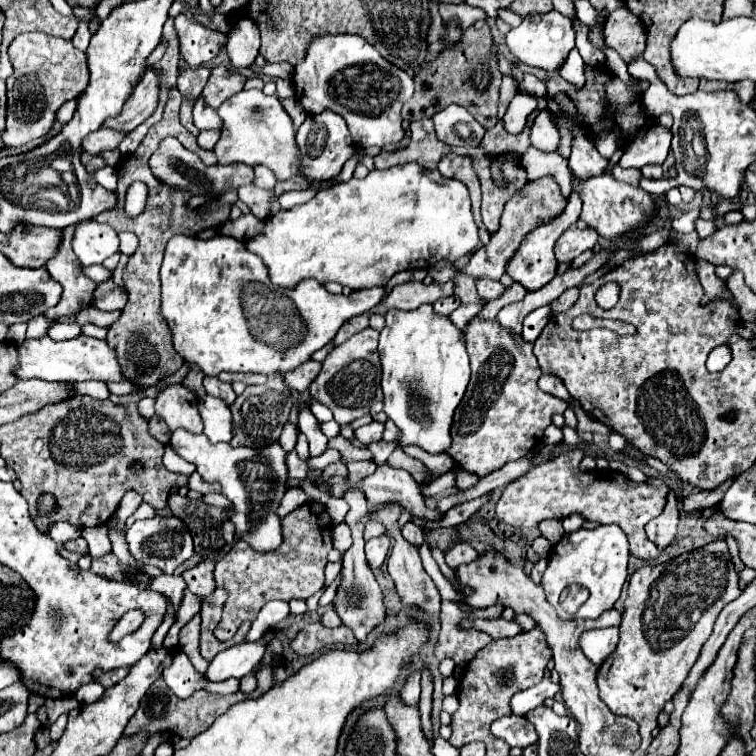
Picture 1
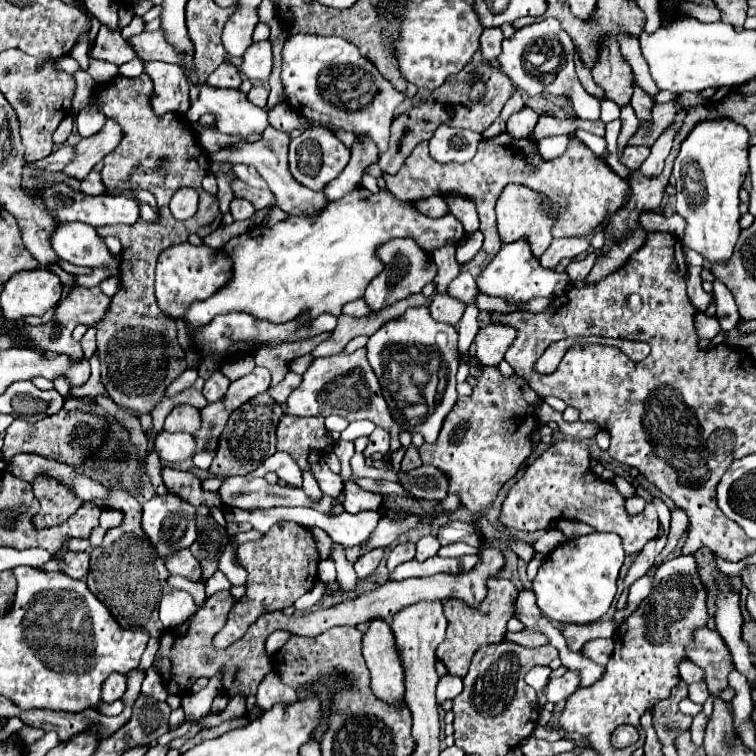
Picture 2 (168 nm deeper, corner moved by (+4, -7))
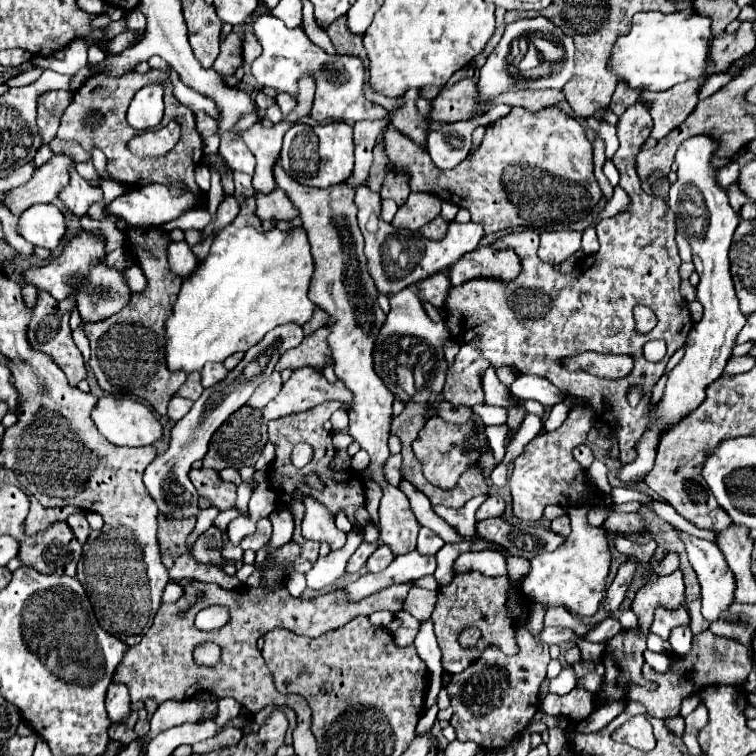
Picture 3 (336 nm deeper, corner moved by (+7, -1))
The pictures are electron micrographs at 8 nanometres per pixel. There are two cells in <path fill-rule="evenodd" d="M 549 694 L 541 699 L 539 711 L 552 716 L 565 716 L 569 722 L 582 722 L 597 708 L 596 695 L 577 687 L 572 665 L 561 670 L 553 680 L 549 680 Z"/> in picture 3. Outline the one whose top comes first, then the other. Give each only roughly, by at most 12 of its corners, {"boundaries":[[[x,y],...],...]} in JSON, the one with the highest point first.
{"boundaries":[[[572,665],[549,680],[548,691],[564,695],[576,687]],[[584,688],[549,693],[539,711],[582,722],[597,708],[596,695]]]}

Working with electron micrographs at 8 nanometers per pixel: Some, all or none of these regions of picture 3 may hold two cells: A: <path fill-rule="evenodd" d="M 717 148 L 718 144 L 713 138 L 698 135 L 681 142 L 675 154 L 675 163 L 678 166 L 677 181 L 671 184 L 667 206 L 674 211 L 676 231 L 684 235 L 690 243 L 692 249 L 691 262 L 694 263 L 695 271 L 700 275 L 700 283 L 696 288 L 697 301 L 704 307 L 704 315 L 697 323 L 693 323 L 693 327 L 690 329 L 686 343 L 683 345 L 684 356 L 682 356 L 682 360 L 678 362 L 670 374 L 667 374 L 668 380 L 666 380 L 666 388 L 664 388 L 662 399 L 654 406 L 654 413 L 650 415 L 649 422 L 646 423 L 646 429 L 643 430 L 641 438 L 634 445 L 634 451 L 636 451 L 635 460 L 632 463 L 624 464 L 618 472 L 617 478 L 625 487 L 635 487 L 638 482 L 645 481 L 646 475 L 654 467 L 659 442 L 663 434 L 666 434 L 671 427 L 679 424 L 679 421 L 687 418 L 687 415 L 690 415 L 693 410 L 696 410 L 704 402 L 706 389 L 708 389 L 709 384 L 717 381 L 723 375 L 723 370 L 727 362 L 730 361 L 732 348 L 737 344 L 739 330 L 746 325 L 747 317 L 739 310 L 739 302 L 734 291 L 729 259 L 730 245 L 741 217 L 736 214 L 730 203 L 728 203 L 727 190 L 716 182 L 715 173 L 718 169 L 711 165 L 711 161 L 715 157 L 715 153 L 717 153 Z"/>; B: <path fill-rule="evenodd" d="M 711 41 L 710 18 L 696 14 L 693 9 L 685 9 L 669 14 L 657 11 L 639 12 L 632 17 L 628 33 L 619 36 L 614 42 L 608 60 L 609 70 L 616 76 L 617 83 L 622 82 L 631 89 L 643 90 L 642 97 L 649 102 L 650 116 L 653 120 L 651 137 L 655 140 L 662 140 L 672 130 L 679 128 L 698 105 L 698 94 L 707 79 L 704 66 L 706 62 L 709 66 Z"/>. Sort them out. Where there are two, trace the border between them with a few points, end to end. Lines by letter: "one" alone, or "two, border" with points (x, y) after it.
A: one
B: two, border (705, 75), (682, 81), (662, 91), (650, 91), (648, 89), (643, 91)

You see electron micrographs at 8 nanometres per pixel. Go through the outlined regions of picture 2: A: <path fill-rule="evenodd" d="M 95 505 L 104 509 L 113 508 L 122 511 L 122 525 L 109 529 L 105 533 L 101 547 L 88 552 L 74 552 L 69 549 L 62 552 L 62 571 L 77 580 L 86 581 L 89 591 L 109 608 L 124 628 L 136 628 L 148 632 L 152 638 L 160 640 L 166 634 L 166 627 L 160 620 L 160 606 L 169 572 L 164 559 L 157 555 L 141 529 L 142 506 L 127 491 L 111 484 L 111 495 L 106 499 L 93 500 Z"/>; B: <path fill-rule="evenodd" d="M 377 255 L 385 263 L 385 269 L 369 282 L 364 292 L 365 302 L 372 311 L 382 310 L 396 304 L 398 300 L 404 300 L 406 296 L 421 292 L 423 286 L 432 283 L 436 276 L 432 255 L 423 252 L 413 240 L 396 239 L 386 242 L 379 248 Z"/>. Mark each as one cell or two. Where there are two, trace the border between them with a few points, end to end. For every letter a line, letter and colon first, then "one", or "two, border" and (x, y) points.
A: two, border (90, 553), (89, 567), (86, 580)
B: one

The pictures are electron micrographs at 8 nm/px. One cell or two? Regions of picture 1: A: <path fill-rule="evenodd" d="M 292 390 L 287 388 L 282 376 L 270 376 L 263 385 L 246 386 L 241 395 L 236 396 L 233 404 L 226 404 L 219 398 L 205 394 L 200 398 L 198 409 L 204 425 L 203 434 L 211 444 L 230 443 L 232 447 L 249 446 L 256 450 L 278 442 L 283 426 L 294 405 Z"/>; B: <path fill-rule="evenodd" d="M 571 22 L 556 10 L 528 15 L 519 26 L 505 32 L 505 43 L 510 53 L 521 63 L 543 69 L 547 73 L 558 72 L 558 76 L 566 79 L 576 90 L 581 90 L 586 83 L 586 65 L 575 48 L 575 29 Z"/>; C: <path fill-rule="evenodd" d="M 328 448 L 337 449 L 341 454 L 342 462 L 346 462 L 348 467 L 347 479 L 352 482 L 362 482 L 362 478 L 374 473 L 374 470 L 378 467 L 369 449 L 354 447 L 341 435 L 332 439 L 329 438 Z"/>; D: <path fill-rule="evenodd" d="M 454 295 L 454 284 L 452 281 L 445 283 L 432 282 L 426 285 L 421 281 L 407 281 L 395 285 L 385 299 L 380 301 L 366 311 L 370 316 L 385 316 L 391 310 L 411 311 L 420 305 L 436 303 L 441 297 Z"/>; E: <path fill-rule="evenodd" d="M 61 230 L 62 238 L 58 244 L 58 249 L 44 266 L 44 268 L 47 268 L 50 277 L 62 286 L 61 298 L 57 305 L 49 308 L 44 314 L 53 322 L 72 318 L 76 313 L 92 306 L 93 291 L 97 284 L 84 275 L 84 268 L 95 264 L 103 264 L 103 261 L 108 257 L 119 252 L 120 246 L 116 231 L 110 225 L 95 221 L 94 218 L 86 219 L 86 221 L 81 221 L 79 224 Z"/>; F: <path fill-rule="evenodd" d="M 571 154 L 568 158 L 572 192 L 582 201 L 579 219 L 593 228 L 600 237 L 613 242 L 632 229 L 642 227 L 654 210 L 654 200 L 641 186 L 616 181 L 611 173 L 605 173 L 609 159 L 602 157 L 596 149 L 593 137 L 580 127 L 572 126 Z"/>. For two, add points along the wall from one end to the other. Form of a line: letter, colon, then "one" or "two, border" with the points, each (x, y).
A: two, border (229, 405), (232, 434), (230, 442)
B: two, border (574, 47), (568, 53), (558, 71)
C: two, border (373, 461), (363, 459), (346, 462)
D: one
E: two, border (76, 225), (73, 229), (71, 248), (83, 268)
F: two, border (604, 172), (601, 171), (587, 177), (577, 177), (571, 173)

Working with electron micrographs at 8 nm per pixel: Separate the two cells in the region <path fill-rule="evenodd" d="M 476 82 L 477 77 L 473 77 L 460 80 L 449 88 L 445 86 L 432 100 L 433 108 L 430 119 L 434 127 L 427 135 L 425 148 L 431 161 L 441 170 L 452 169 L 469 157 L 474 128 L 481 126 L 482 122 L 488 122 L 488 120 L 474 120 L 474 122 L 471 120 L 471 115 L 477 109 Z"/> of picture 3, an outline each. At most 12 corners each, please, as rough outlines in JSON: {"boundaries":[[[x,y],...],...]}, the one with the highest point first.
{"boundaries":[[[477,77],[443,87],[432,100],[432,126],[471,119]],[[488,120],[432,127],[426,151],[441,170],[469,157],[476,126]]]}

